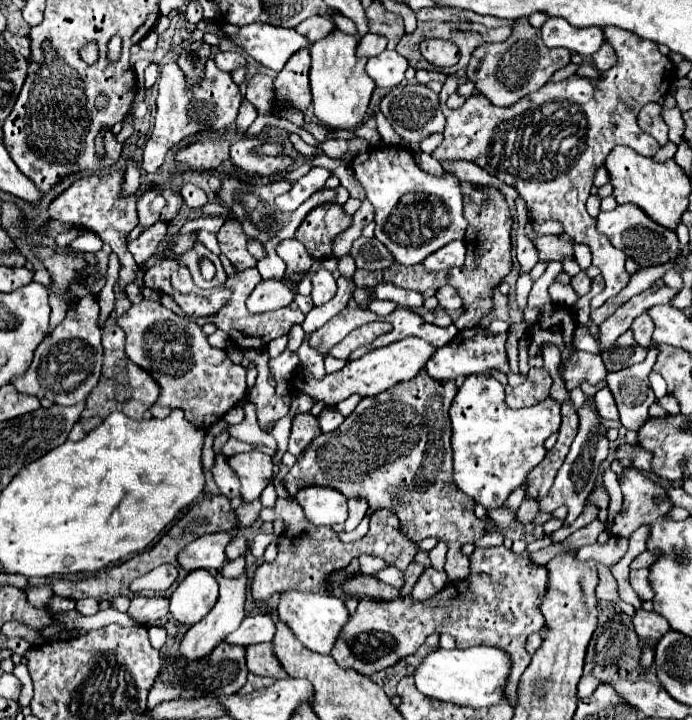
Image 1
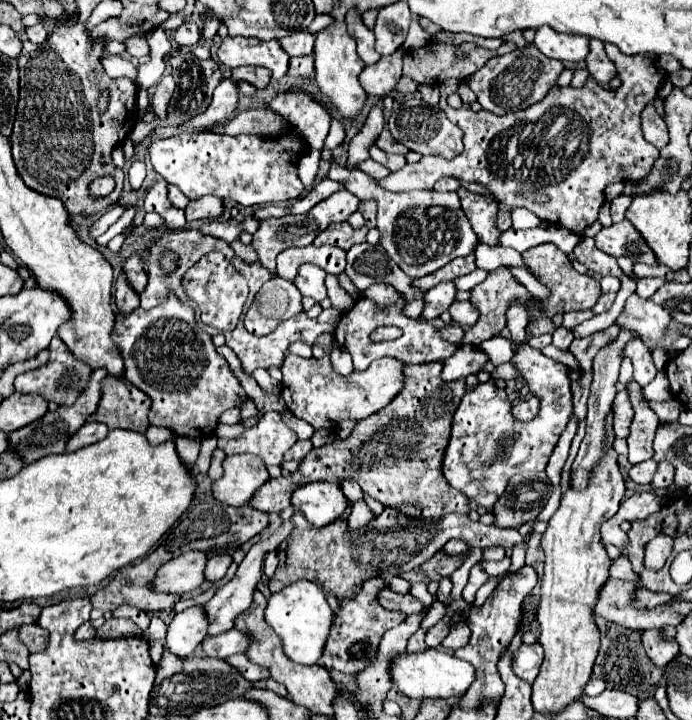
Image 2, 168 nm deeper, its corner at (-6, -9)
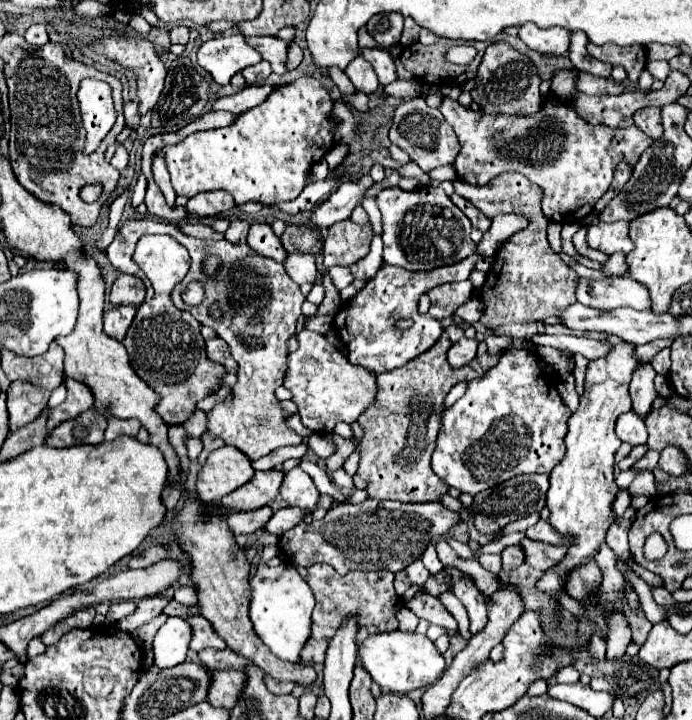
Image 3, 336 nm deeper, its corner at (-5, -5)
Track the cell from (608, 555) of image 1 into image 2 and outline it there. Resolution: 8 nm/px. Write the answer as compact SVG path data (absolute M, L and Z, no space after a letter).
M620 555L618 559L612 559L612 565L610 565L610 577L612 577L612 579L634 581L636 587L640 587L638 575L632 571L632 565L630 565L630 561L628 561L624 555Z

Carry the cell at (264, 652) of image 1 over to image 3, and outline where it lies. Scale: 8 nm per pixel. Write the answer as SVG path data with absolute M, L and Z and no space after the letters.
M225 647L221 651L203 649L203 651L199 651L199 659L207 669L239 669L241 671L243 665L249 663L245 657L241 657L239 653L235 653L229 647Z

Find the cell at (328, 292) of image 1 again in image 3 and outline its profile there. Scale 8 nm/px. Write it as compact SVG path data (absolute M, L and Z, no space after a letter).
M291 253L287 255L285 263L283 263L287 275L295 281L295 283L315 283L315 275L317 275L317 265L315 265L315 257L307 255L307 253Z

